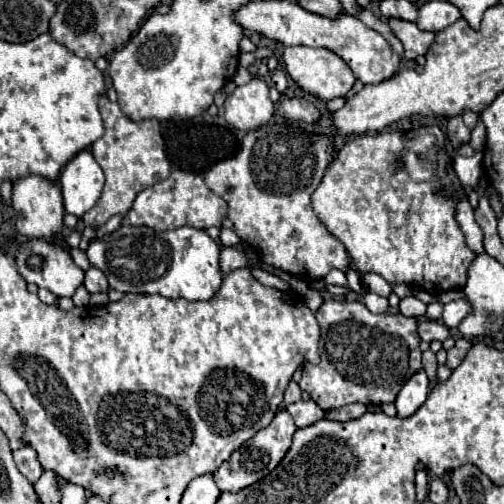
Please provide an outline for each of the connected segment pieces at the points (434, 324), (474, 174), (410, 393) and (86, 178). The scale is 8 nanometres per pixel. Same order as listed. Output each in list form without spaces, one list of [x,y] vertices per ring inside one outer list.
[[[421,319],[419,321],[419,337],[423,341],[445,341],[449,335],[449,329],[443,325],[443,321],[429,321],[429,319]]]
[[[475,151],[473,157],[455,157],[453,159],[453,169],[465,187],[477,191],[477,183],[479,183],[481,171],[483,171],[481,163],[483,163],[481,151]]]
[[[419,369],[419,373],[415,373],[415,377],[411,377],[399,391],[397,399],[395,399],[395,407],[397,407],[397,417],[409,417],[413,415],[427,399],[429,395],[429,381],[423,369]]]
[[[79,151],[65,165],[65,213],[83,217],[101,197],[105,175],[91,151]]]

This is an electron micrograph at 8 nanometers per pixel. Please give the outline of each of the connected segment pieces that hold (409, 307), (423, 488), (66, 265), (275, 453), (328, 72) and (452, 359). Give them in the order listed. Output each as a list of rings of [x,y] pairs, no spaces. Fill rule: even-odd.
[[[409,295],[409,297],[403,297],[403,299],[401,299],[399,309],[401,309],[401,313],[407,315],[407,317],[423,317],[427,305],[425,305],[423,301],[419,301],[417,297]]]
[[[421,469],[421,471],[417,471],[417,501],[419,503],[423,503],[423,499],[427,497],[427,471],[425,469]]]
[[[29,239],[27,243],[23,241],[15,253],[15,259],[17,259],[19,271],[25,277],[25,281],[37,283],[39,287],[49,289],[57,297],[71,297],[77,291],[77,287],[83,283],[83,277],[85,277],[83,269],[75,265],[67,249],[63,249],[61,245],[43,241],[43,239]]]
[[[281,409],[279,413],[275,413],[273,421],[271,421],[265,429],[261,429],[255,437],[251,437],[243,447],[235,449],[235,451],[231,453],[231,457],[213,473],[213,479],[215,479],[217,487],[219,487],[221,491],[237,493],[237,491],[241,491],[241,489],[245,489],[245,487],[249,487],[249,485],[261,481],[261,479],[263,479],[267,473],[271,473],[271,471],[279,465],[279,461],[285,457],[287,449],[291,447],[291,441],[293,441],[295,431],[297,431],[297,427],[295,427],[291,415],[289,415],[285,409]]]
[[[295,45],[295,47],[285,47],[283,53],[283,61],[287,67],[287,73],[291,75],[291,79],[307,93],[317,95],[323,101],[331,101],[335,97],[343,97],[347,95],[347,91],[353,87],[355,83],[355,75],[349,69],[349,65],[335,55],[329,49],[311,49],[305,45]]]
[[[459,339],[457,343],[455,343],[455,347],[451,347],[447,353],[447,367],[449,369],[455,369],[463,359],[465,359],[465,355],[467,355],[467,351],[469,351],[469,347],[471,347],[473,343],[469,341],[469,339]]]

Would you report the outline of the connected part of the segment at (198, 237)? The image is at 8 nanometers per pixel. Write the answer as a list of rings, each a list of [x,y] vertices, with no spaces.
[[[131,225],[119,227],[101,241],[91,241],[87,249],[91,265],[105,273],[109,289],[121,293],[159,293],[189,301],[207,301],[219,291],[223,281],[219,253],[219,245],[201,229],[179,227],[175,231],[155,231]]]

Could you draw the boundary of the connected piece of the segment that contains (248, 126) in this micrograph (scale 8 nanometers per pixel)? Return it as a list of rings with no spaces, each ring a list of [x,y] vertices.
[[[253,77],[247,85],[237,87],[225,101],[227,123],[243,133],[267,125],[273,117],[273,111],[269,87],[257,77]]]

